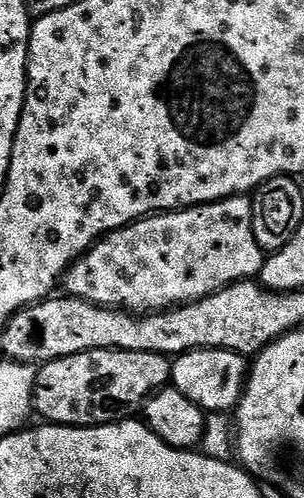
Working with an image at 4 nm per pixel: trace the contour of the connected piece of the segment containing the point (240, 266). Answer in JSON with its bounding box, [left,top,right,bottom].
[63,195,266,315]

